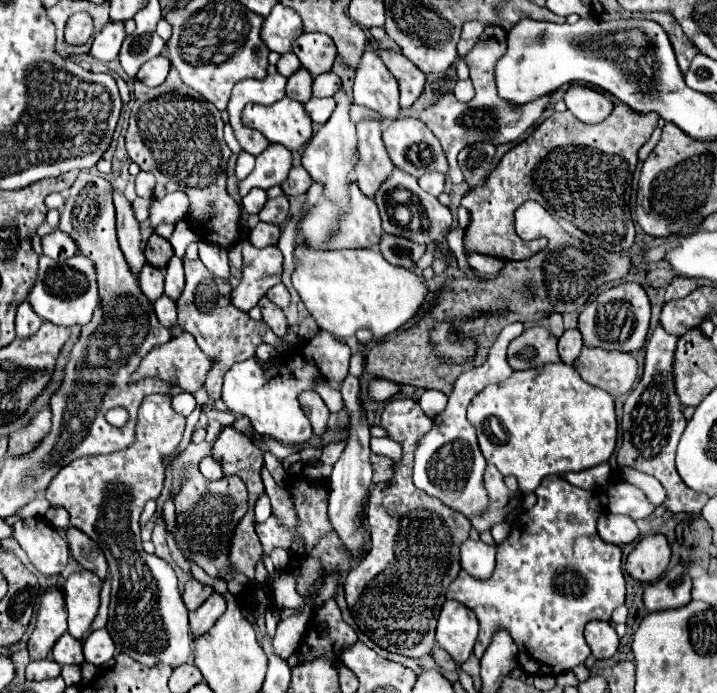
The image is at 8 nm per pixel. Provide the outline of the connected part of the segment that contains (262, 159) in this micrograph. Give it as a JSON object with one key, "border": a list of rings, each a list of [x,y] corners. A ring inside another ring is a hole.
{"border":[[[271,143],[257,157],[255,169],[247,175],[247,179],[239,183],[239,195],[245,197],[255,187],[267,191],[273,185],[281,185],[291,171],[291,163],[293,163],[291,151],[279,143]]]}

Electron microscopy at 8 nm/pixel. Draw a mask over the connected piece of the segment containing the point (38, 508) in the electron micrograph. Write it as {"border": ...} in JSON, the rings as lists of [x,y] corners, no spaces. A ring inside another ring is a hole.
{"border":[[[37,497],[37,499],[33,499],[31,503],[27,503],[21,511],[17,511],[15,515],[5,518],[5,521],[12,525],[13,521],[17,521],[17,519],[21,519],[21,517],[43,517],[49,507],[51,507],[51,505],[49,505],[47,499]]]}

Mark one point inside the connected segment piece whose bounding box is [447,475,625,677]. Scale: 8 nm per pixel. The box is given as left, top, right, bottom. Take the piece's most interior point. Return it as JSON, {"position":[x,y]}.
{"position":[554,574]}

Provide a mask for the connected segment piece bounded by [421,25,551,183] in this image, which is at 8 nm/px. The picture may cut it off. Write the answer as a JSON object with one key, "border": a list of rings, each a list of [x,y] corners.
{"border":[[[489,25],[481,39],[475,43],[475,47],[463,57],[471,77],[475,77],[475,97],[469,103],[461,103],[457,101],[453,95],[443,95],[435,105],[431,105],[429,109],[425,109],[421,113],[421,121],[433,131],[433,135],[439,139],[447,161],[449,161],[449,171],[447,177],[453,183],[461,183],[463,181],[463,173],[458,165],[458,154],[465,145],[469,145],[471,141],[489,141],[493,145],[501,145],[501,143],[509,143],[519,139],[543,113],[543,109],[549,103],[549,97],[541,97],[539,101],[531,101],[531,105],[507,105],[505,101],[499,101],[499,95],[495,93],[495,83],[493,83],[493,67],[495,61],[503,55],[507,45],[507,31],[499,25]]]}

